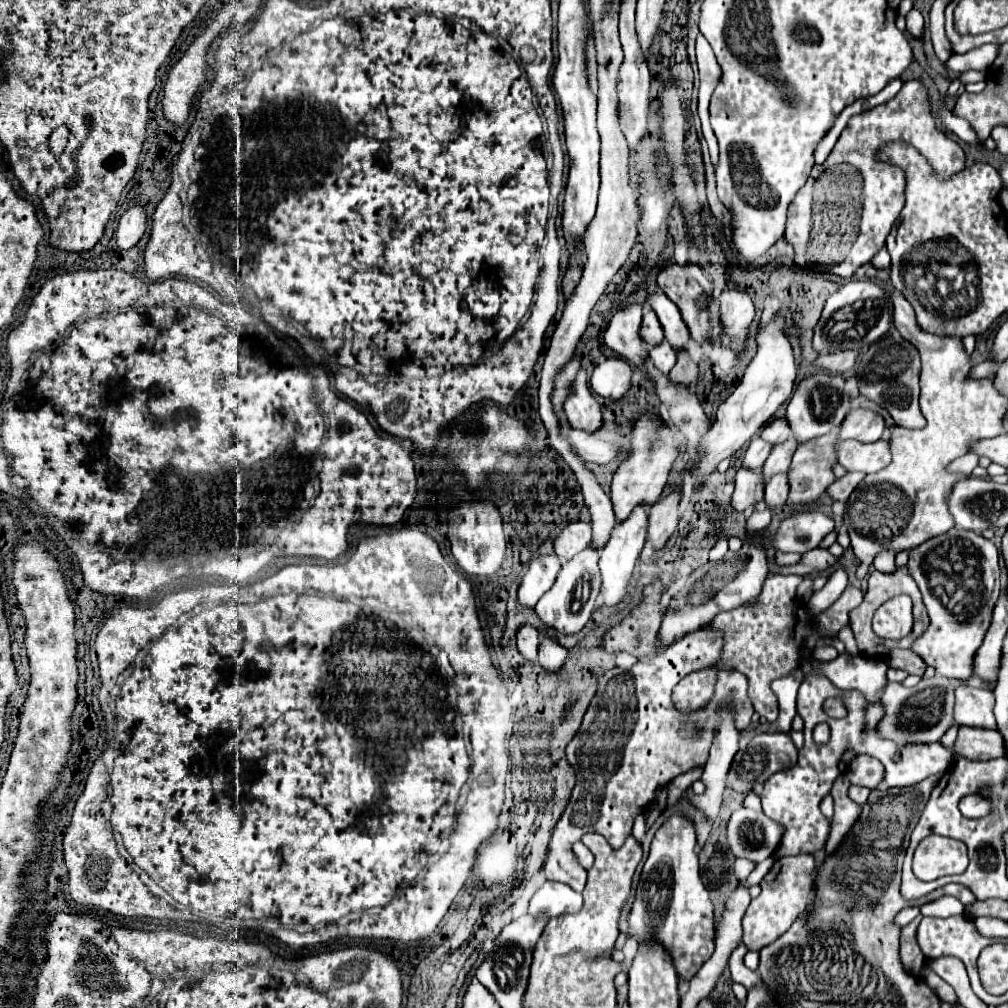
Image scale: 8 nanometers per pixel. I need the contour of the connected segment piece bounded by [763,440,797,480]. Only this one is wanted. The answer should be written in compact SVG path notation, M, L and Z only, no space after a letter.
M787 440L787 442L783 442L783 444L777 444L777 446L773 448L771 456L767 458L765 466L763 466L763 476L765 476L765 480L769 480L769 478L771 478L773 474L777 474L777 472L785 472L785 470L789 468L789 462L791 462L795 450L797 450L797 442L795 442L795 440Z

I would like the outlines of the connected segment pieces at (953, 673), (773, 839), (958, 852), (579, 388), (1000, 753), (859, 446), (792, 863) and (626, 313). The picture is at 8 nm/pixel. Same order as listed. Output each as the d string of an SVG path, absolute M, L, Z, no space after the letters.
M955 528L913 548L907 566L923 594L931 620L925 634L915 640L913 650L941 676L971 678L973 658L991 624L995 596L999 594L999 550L991 540Z
M741 808L729 818L725 838L729 854L759 864L775 852L781 840L781 826L765 818L765 814Z
M941 836L925 838L913 858L913 872L921 880L935 880L947 874L959 874L967 868L967 850L959 840Z
M581 366L575 382L569 388L569 396L563 404L567 420L573 428L581 430L597 430L601 426L601 412L599 412L599 402L593 398L589 390L589 376L587 370Z
M969 726L959 728L959 736L953 750L957 756L973 760L991 760L1007 756L1005 740L997 730L977 730Z
M843 440L837 444L839 464L847 470L861 470L865 474L877 472L891 462L889 442L877 440L871 444L863 444L857 440Z
M801 854L793 858L779 858L761 882L761 894L751 900L747 914L743 916L743 944L749 950L761 950L763 946L775 942L789 926L799 918L799 914L811 902L811 874L815 868L815 858L811 854Z
M629 306L615 312L615 316L609 320L605 328L605 344L613 352L617 352L623 360L643 370L649 358L649 350L639 332L639 326L641 326L641 306Z

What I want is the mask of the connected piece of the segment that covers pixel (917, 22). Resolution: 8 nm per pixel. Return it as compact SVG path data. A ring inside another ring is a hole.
M911 8L911 12L905 18L907 18L907 30L913 36L919 36L921 30L923 30L923 16L921 16L921 12L917 8Z

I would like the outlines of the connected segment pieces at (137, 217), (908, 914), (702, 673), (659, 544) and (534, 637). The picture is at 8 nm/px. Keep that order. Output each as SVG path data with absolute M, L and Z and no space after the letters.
M135 204L119 220L119 226L117 226L117 244L119 244L119 248L123 248L123 250L133 248L141 240L141 236L145 234L145 228L147 228L145 208Z
M907 906L907 908L903 908L903 910L895 916L895 924L903 928L903 926L909 924L917 914L919 914L919 908L917 908L917 906Z
M707 668L707 670L699 670L695 674L685 676L677 688L673 690L673 702L675 706L679 706L683 712L701 708L709 702L709 698L713 696L713 688L715 688L715 668Z
M671 492L651 508L647 542L653 546L653 550L661 550L671 538L673 530L677 528L677 504L679 504L679 494Z
M521 626L517 632L517 650L519 654L529 660L535 662L537 660L537 648L539 648L539 632L533 626Z

